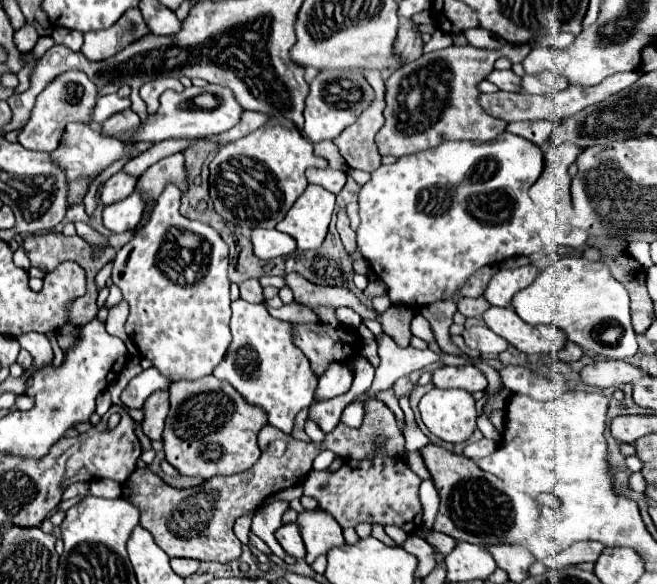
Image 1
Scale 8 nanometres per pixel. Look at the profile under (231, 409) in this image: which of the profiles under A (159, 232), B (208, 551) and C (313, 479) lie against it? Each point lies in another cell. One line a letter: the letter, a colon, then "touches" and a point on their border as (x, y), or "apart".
A: touches (191, 379)
B: touches (243, 470)
C: apart

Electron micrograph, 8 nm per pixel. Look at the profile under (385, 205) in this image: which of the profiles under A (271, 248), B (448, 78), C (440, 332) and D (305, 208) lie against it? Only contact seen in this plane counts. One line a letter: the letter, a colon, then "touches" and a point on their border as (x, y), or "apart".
A: apart
B: touches (452, 139)
C: touches (436, 301)
D: apart

